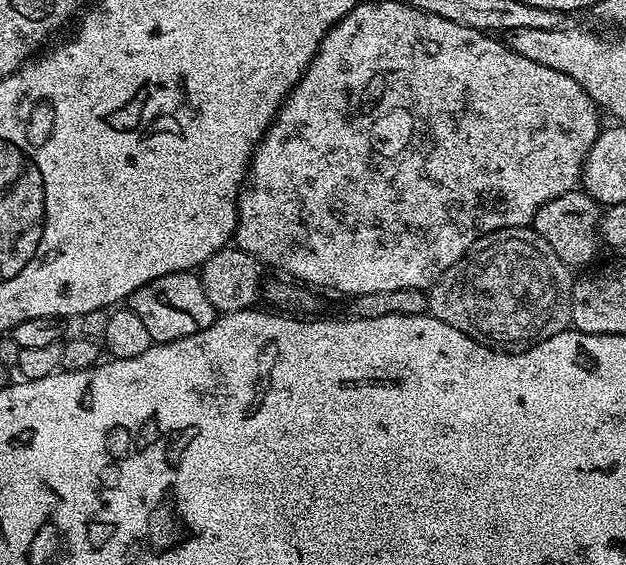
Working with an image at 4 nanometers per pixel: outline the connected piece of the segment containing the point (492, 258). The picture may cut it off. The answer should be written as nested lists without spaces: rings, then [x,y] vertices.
[[[533,227],[501,228],[498,232],[489,232],[487,236],[481,236],[455,264],[448,266],[448,270],[444,270],[444,274],[440,274],[436,283],[430,285],[428,289],[428,312],[440,322],[448,322],[448,326],[460,330],[460,334],[468,334],[468,338],[472,338],[484,346],[497,348],[499,352],[526,352],[532,346],[552,338],[552,334],[560,334],[571,327],[570,315],[572,314],[572,286],[574,281],[575,277],[572,275],[570,265],[560,262],[560,258],[556,258],[556,250],[552,250],[552,246],[548,246],[548,242],[544,242],[544,238],[537,236]]]

